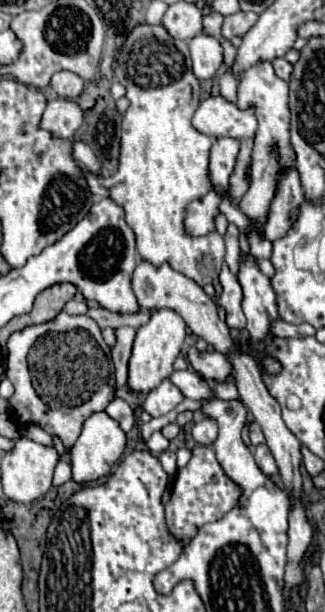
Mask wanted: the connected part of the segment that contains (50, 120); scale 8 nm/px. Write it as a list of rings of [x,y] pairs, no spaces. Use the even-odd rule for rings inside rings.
[[[56,98],[48,102],[40,126],[52,134],[58,134],[58,138],[72,138],[74,132],[82,126],[82,118],[84,114],[76,100]]]

